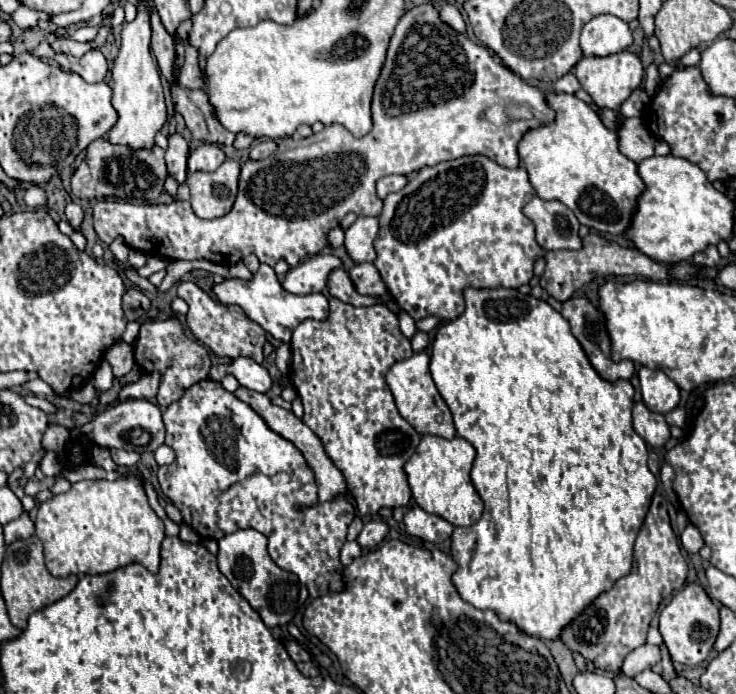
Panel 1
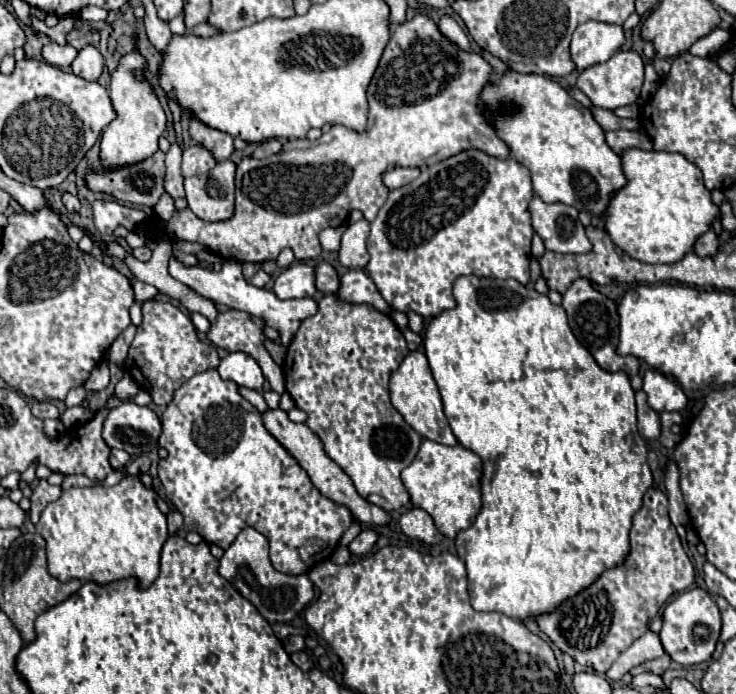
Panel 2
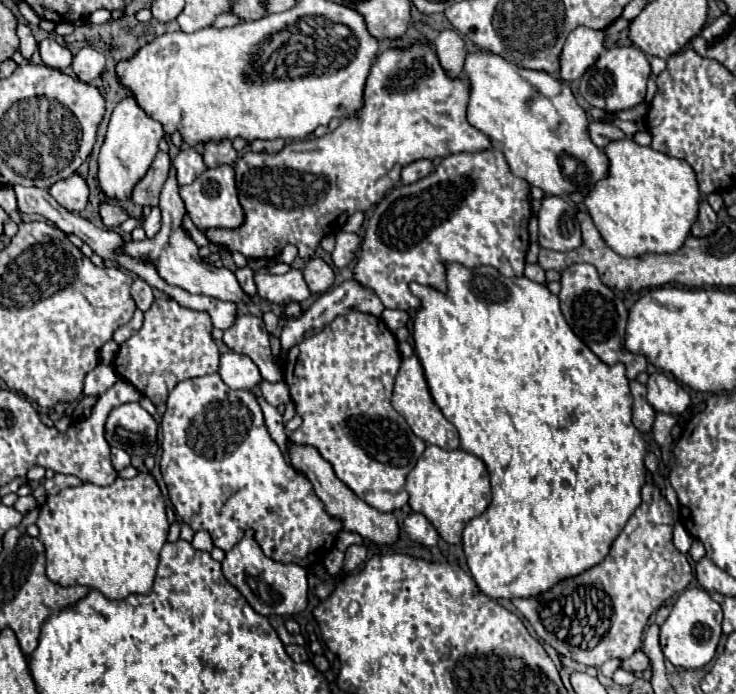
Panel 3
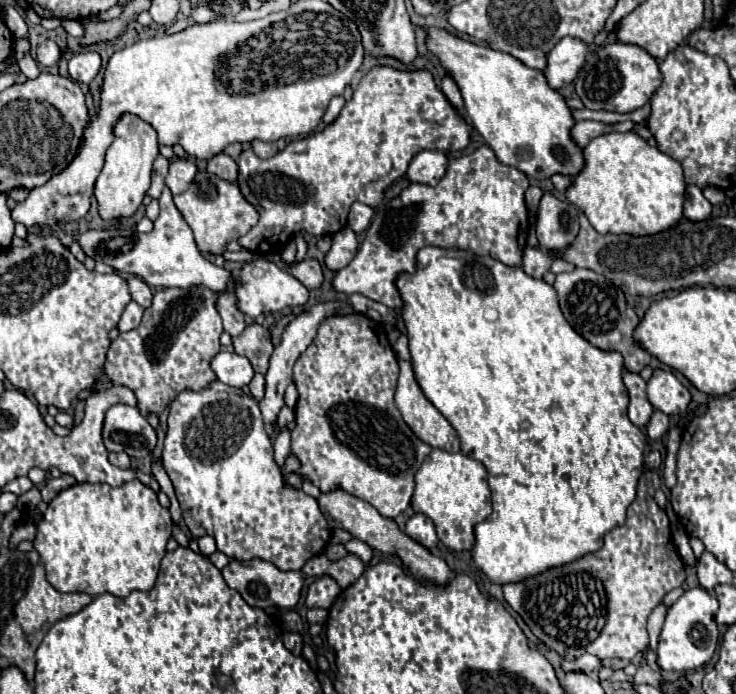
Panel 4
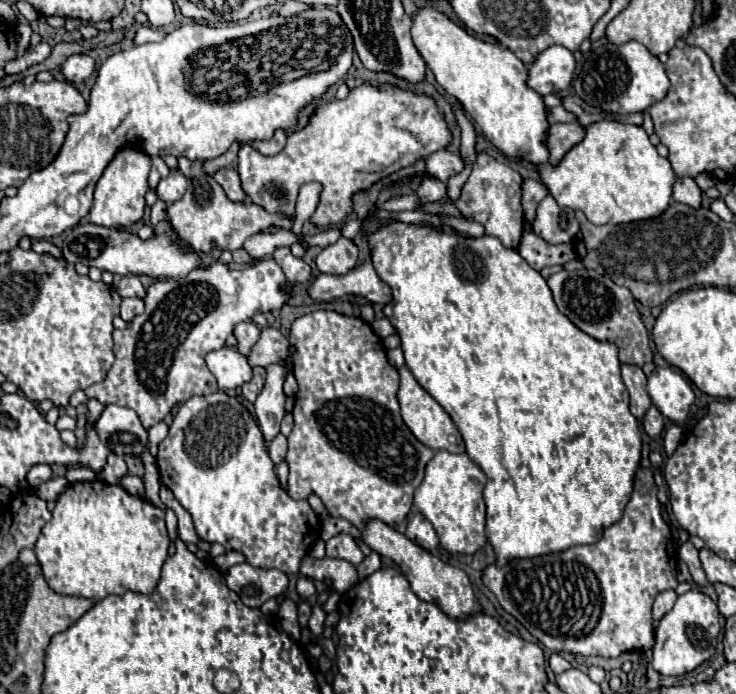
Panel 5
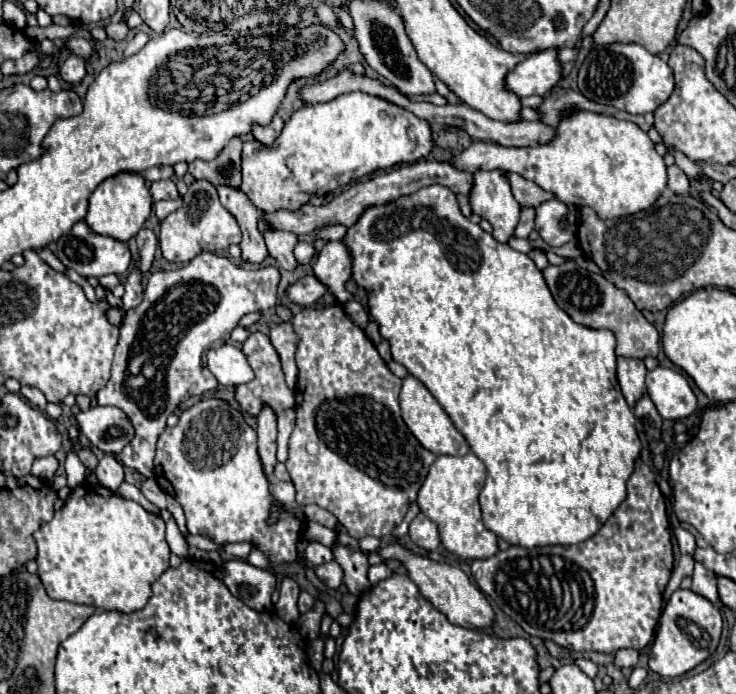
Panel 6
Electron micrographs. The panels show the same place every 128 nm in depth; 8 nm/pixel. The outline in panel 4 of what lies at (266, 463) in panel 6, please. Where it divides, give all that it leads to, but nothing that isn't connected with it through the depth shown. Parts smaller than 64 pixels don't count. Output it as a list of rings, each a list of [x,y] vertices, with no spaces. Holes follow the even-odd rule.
[[[316,304],[316,306],[312,306],[306,314],[296,316],[296,318],[288,324],[288,328],[284,330],[282,342],[274,348],[274,354],[272,354],[272,358],[270,358],[270,368],[268,368],[268,372],[264,374],[264,378],[266,378],[266,394],[264,394],[264,398],[262,398],[258,404],[260,404],[262,418],[264,418],[264,424],[266,424],[266,426],[276,424],[278,412],[280,412],[280,408],[284,406],[286,386],[292,382],[292,368],[294,368],[298,356],[300,356],[300,354],[308,348],[308,344],[314,340],[318,324],[320,324],[326,316],[350,314],[350,312],[352,312],[352,306],[350,306],[350,304]]]

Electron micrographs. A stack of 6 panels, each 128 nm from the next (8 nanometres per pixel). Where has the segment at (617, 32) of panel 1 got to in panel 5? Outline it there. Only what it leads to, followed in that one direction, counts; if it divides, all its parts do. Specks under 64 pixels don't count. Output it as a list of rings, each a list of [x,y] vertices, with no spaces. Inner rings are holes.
[[[564,46],[546,48],[528,66],[528,86],[540,94],[558,94],[570,86],[574,66],[574,56]]]

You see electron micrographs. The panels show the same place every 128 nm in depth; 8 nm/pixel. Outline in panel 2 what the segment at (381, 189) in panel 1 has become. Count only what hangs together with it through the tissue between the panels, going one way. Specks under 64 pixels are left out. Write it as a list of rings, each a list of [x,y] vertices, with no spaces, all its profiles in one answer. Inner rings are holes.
[[[392,168],[390,172],[384,174],[384,184],[386,184],[390,190],[402,188],[404,184],[412,182],[418,174],[420,174],[420,168]]]

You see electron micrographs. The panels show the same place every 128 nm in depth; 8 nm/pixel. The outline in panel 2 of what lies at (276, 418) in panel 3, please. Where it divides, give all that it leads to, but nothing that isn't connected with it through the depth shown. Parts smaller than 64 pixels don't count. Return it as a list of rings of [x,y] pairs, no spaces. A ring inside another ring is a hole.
[[[240,388],[240,394],[248,400],[248,402],[252,402],[262,414],[264,412],[268,412],[268,404],[266,404],[266,400],[262,398],[262,394],[260,392],[256,392],[256,390],[250,390],[250,388]]]

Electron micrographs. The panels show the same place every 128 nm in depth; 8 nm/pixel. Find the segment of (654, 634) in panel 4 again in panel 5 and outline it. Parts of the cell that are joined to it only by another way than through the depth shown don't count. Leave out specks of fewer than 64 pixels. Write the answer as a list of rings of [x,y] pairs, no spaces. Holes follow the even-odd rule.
[[[666,590],[656,596],[656,602],[654,602],[654,620],[656,620],[656,622],[674,606],[677,597],[674,590]]]

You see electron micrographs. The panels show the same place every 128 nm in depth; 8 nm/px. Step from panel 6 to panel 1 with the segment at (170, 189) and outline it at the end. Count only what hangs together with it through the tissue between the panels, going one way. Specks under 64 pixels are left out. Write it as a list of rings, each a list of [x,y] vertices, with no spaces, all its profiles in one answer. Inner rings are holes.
[[[202,144],[194,148],[188,156],[188,170],[190,172],[214,172],[226,160],[224,152],[216,144]]]

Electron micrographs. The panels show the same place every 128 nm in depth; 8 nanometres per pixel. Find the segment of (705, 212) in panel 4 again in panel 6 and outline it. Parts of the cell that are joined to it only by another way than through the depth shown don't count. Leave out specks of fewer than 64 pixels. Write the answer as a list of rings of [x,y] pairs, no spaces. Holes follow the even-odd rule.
[[[676,164],[668,166],[668,190],[674,194],[688,194],[690,192],[690,180]]]

